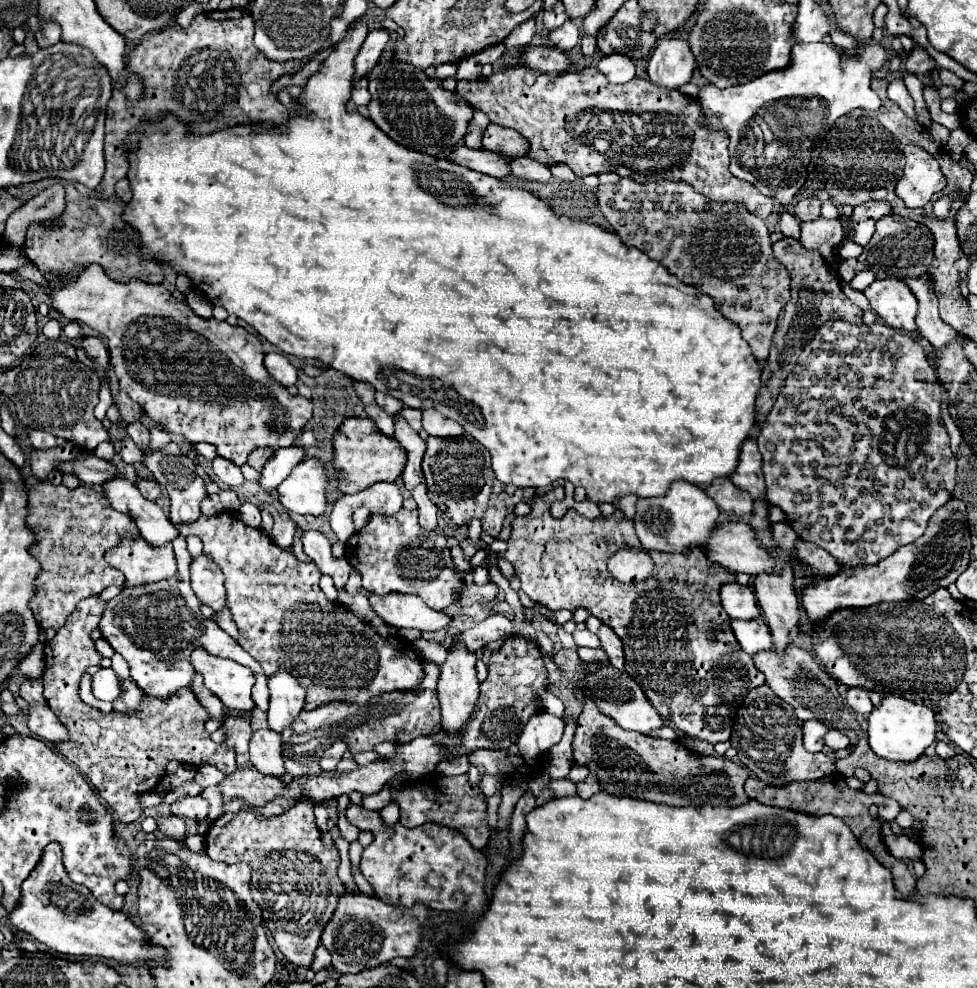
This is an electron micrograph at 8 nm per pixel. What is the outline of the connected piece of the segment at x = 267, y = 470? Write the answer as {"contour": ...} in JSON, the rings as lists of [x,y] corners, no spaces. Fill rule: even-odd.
{"contour":[[[290,446],[290,448],[280,448],[274,452],[274,456],[268,460],[268,464],[264,464],[262,474],[260,474],[260,490],[262,492],[270,492],[274,488],[278,488],[278,484],[282,484],[282,480],[294,470],[294,466],[298,466],[302,462],[304,450]]]}

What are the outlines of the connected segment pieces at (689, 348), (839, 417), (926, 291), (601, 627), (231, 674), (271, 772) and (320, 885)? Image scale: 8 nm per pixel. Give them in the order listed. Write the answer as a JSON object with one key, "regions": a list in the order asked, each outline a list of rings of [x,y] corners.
{"regions":[[[[358,18],[356,22],[352,22],[352,26],[346,30],[344,38],[332,48],[328,60],[324,60],[324,64],[320,64],[320,70],[316,74],[310,76],[308,84],[304,86],[304,92],[298,98],[300,104],[300,112],[294,110],[290,112],[290,118],[284,120],[282,124],[272,124],[272,122],[260,122],[260,124],[240,124],[240,126],[228,126],[216,132],[210,132],[206,136],[196,136],[190,132],[188,126],[184,126],[184,122],[174,116],[172,112],[166,112],[156,124],[148,124],[148,122],[140,122],[138,130],[134,134],[128,134],[128,138],[124,140],[126,148],[128,148],[128,162],[130,162],[130,170],[128,170],[128,180],[130,180],[130,190],[132,190],[132,200],[126,204],[124,208],[124,220],[128,220],[128,224],[132,224],[138,232],[140,232],[140,240],[142,240],[142,254],[144,260],[156,260],[156,262],[166,262],[170,264],[170,268],[176,274],[184,274],[190,278],[192,286],[196,290],[200,290],[208,300],[214,305],[224,306],[228,310],[228,314],[236,314],[240,320],[244,320],[246,324],[250,324],[262,338],[266,338],[270,344],[274,344],[276,348],[280,348],[284,354],[292,354],[296,358],[302,360],[320,360],[326,366],[332,366],[334,370],[350,376],[352,380],[358,382],[368,382],[372,384],[376,390],[392,394],[394,398],[402,400],[408,408],[418,408],[418,410],[426,410],[426,408],[438,408],[442,410],[442,414],[446,418],[456,420],[458,424],[462,424],[462,428],[472,434],[492,456],[492,470],[496,474],[496,478],[504,484],[514,484],[520,488],[544,488],[556,480],[570,480],[574,486],[584,486],[588,490],[588,500],[592,502],[612,502],[616,496],[624,496],[624,494],[638,494],[640,498],[650,498],[650,496],[664,496],[666,490],[670,488],[670,484],[674,480],[686,480],[702,490],[706,490],[714,478],[726,478],[734,472],[736,464],[738,464],[738,452],[740,452],[740,444],[748,438],[750,428],[754,426],[754,418],[756,418],[756,408],[754,408],[754,400],[756,400],[756,392],[760,388],[760,370],[758,370],[758,362],[752,356],[748,344],[742,340],[740,336],[740,328],[736,328],[736,324],[730,324],[720,312],[716,312],[712,300],[708,296],[704,296],[702,292],[698,292],[692,286],[682,284],[676,276],[670,276],[670,272],[666,268],[662,268],[660,262],[644,256],[644,252],[624,246],[620,242],[620,238],[614,232],[606,232],[604,228],[596,226],[596,224],[588,224],[582,220],[570,220],[566,216],[556,216],[540,198],[536,198],[534,194],[520,190],[520,188],[510,188],[504,180],[498,178],[490,178],[486,174],[474,172],[470,168],[458,166],[446,158],[440,156],[428,156],[416,150],[408,150],[400,144],[396,144],[392,138],[388,138],[380,128],[376,128],[376,124],[372,124],[372,120],[360,116],[358,112],[346,112],[346,102],[350,98],[352,92],[352,76],[354,76],[354,58],[356,52],[360,52],[360,44],[364,42],[364,36],[368,34],[368,20],[366,18]]],[[[828,320],[828,324],[822,324],[816,336],[804,346],[796,368],[788,376],[772,412],[768,414],[768,420],[762,428],[764,432],[760,432],[758,436],[758,448],[762,454],[762,472],[766,480],[766,500],[782,508],[782,512],[788,518],[788,524],[792,524],[794,532],[802,540],[812,542],[824,548],[826,552],[830,552],[842,564],[842,568],[880,562],[882,558],[890,556],[890,552],[896,552],[896,548],[918,540],[928,528],[930,516],[952,498],[952,492],[958,484],[956,458],[950,452],[950,444],[948,444],[950,438],[942,422],[940,404],[942,404],[942,388],[938,384],[938,378],[928,362],[924,348],[908,332],[894,330],[880,322],[866,326],[844,320]]],[[[918,276],[912,280],[904,280],[912,294],[918,300],[918,314],[916,324],[920,328],[920,336],[926,338],[934,348],[944,348],[948,342],[952,342],[958,334],[952,326],[944,324],[938,316],[938,300],[932,288],[932,280],[928,276]]],[[[590,616],[586,622],[586,628],[590,630],[590,632],[594,632],[598,638],[600,638],[600,642],[602,642],[602,648],[608,652],[608,662],[614,666],[614,668],[618,668],[618,670],[622,670],[624,668],[624,654],[622,654],[622,642],[620,642],[620,638],[616,636],[616,632],[612,632],[612,628],[608,628],[604,622],[600,622],[598,618],[594,618],[594,616]]],[[[196,648],[190,656],[196,672],[202,674],[204,684],[222,700],[228,710],[252,710],[252,686],[256,682],[250,668],[234,660],[210,656],[206,650]]],[[[258,730],[250,738],[250,762],[254,768],[266,776],[282,778],[286,776],[286,768],[280,754],[280,734],[272,730]]],[[[300,800],[296,806],[286,810],[280,816],[274,818],[260,818],[252,810],[240,810],[236,814],[226,812],[216,822],[212,822],[206,840],[206,854],[212,860],[224,860],[224,862],[248,862],[252,866],[252,896],[262,908],[262,920],[264,926],[272,932],[272,938],[278,946],[278,950],[286,956],[288,962],[296,966],[310,966],[314,958],[314,950],[320,944],[320,934],[330,920],[338,898],[344,894],[344,886],[338,878],[338,850],[328,850],[320,840],[320,830],[316,828],[314,814],[312,814],[312,802]]]]}

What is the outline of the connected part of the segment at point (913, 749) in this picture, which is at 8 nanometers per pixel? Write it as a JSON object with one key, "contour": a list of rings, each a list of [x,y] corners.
{"contour":[[[884,694],[882,706],[874,708],[868,716],[868,742],[870,748],[894,762],[914,762],[918,760],[926,748],[936,740],[936,720],[934,712],[926,706],[920,706],[916,702],[910,702],[896,694]]]}

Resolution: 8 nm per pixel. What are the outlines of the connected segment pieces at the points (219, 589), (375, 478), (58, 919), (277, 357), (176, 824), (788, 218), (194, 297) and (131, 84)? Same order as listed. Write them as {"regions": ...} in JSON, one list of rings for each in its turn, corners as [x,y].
{"regions":[[[[196,556],[190,562],[190,576],[192,576],[192,590],[202,604],[220,612],[226,604],[226,590],[224,590],[224,574],[220,572],[218,564],[210,556]]],[[[346,418],[334,434],[332,464],[342,472],[342,478],[346,480],[346,492],[354,494],[376,482],[394,482],[404,470],[406,452],[394,438],[386,438],[384,434],[380,434],[370,418]]],[[[56,842],[48,844],[42,854],[42,862],[32,870],[22,886],[22,902],[10,912],[12,924],[26,932],[30,938],[46,944],[48,948],[68,956],[98,956],[114,960],[124,966],[164,966],[168,954],[164,948],[144,944],[142,930],[120,910],[110,910],[100,904],[88,888],[74,884],[64,872],[62,852]]],[[[268,352],[264,356],[264,366],[268,370],[268,374],[272,374],[272,378],[276,382],[280,382],[282,386],[292,386],[296,384],[298,378],[298,370],[290,364],[290,360],[284,354],[278,352]]],[[[160,816],[160,818],[156,818],[156,822],[158,822],[158,832],[162,832],[164,836],[170,836],[180,842],[184,840],[186,826],[178,816]]],[[[784,210],[779,221],[779,229],[784,237],[792,237],[799,240],[801,221],[794,215]]],[[[190,292],[188,296],[186,296],[186,304],[194,310],[194,314],[198,314],[200,318],[204,318],[204,320],[210,320],[212,318],[212,304],[206,300],[206,298],[202,298],[202,296],[198,296],[196,292]]],[[[130,76],[128,84],[124,86],[124,92],[126,92],[128,100],[138,100],[144,92],[144,84],[140,84],[140,76]]]]}

